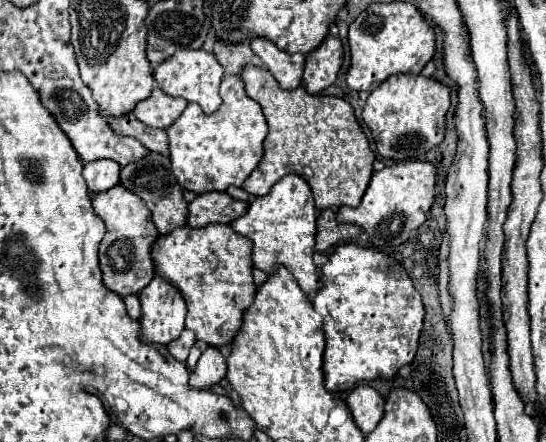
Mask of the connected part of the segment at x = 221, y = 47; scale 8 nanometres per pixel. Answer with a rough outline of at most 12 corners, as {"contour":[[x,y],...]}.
{"contour":[[216,39],[214,55],[224,71],[238,75],[248,63],[264,67],[250,39],[230,45]]}

